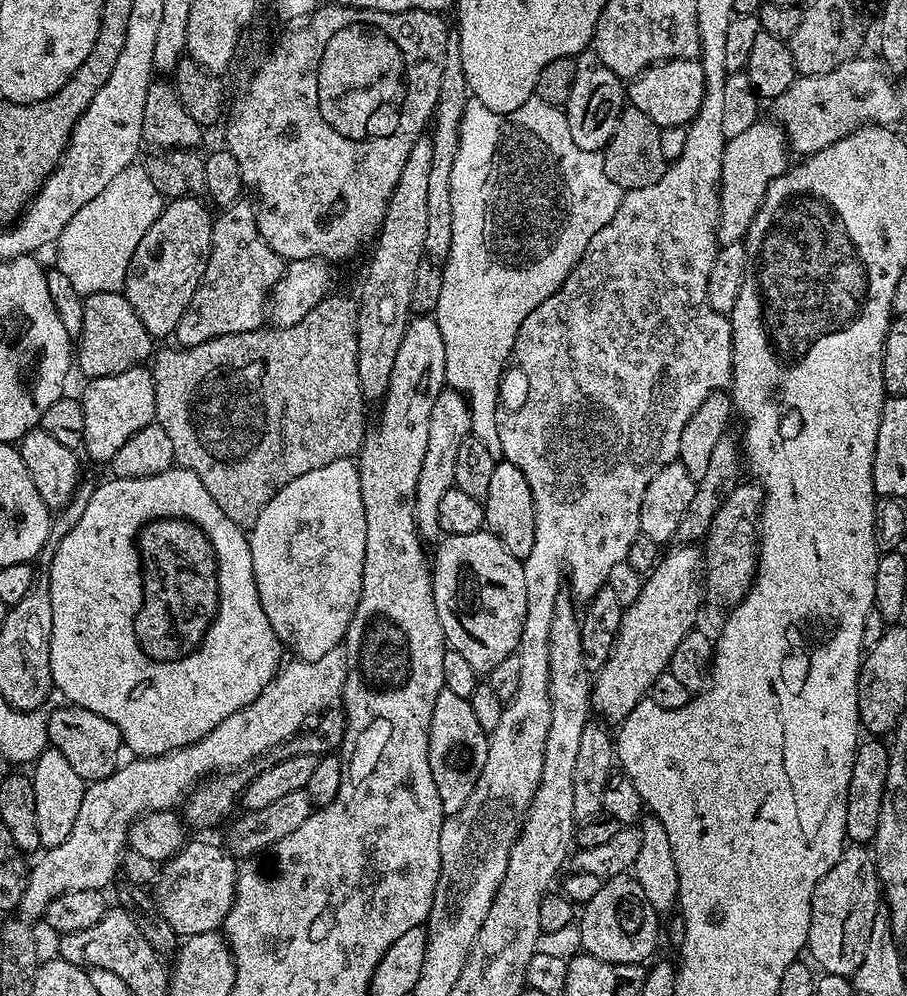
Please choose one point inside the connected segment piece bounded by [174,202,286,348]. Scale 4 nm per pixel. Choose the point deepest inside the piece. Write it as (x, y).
(232, 297)

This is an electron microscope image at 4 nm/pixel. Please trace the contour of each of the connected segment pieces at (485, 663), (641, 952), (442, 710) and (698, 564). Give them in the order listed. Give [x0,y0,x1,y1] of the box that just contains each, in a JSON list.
[[431,530,526,674],[579,876,661,964],[428,689,489,817],[592,546,702,726]]

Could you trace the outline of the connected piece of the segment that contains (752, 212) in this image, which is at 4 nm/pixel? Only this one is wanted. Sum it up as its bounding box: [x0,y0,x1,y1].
[718,122,790,244]

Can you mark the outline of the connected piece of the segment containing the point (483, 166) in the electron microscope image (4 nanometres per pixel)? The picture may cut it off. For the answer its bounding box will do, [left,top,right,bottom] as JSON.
[434,94,622,462]

